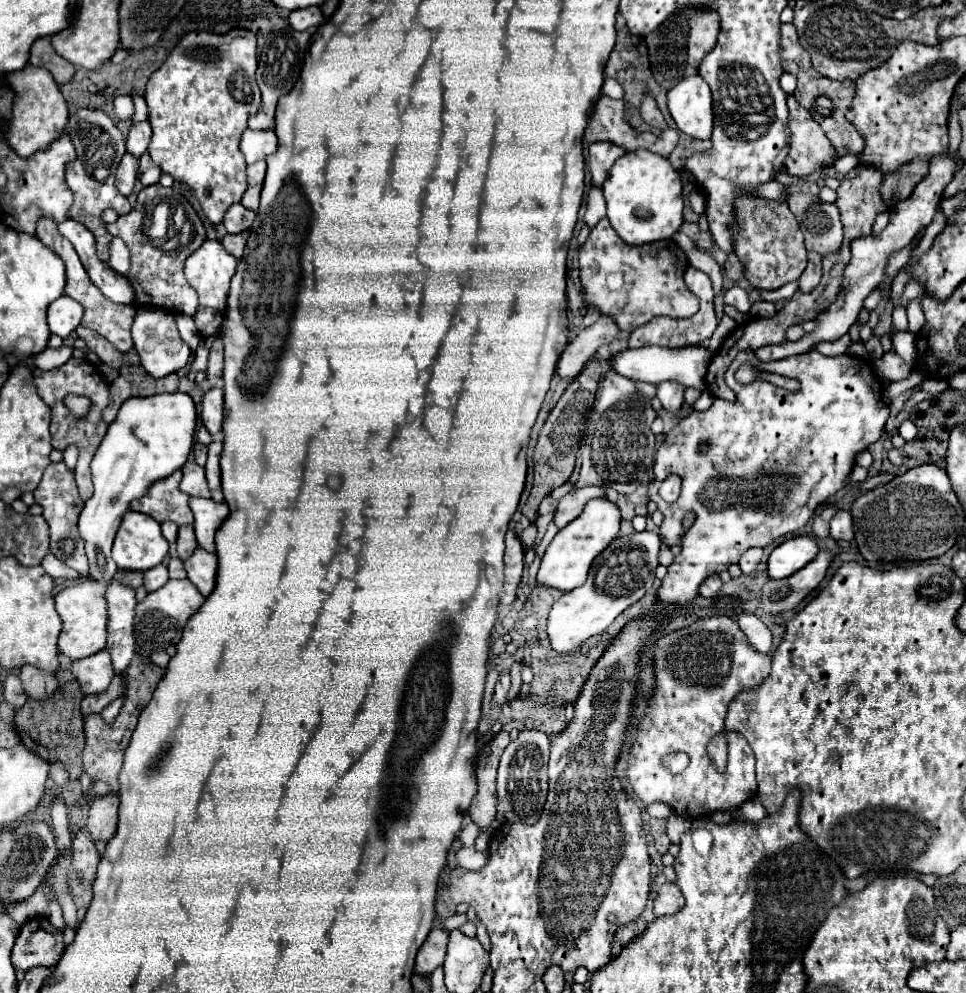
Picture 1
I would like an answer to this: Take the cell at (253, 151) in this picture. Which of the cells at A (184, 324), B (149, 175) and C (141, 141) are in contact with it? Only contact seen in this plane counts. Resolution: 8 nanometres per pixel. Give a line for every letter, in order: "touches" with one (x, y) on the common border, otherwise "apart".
A: apart
B: apart
C: apart

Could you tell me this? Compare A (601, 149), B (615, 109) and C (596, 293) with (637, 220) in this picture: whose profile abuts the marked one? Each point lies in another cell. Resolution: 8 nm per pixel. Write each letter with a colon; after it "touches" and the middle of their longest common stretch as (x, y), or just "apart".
A: touches (610, 169)
B: touches (648, 150)
C: touches (632, 244)

